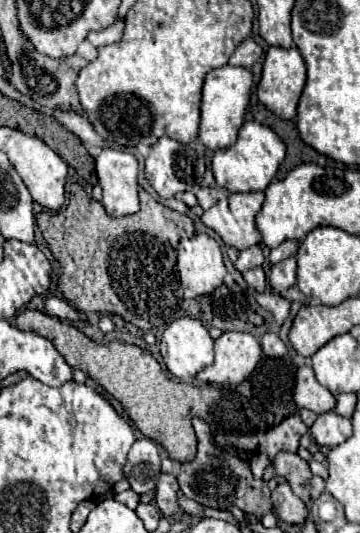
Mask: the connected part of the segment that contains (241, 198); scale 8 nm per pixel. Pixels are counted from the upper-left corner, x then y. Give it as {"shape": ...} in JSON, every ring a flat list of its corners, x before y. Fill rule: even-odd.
{"shape":[[263,192,229,194,225,196,225,200,227,200,227,210,231,212,231,218,223,220,223,214,219,218,215,216,217,210,223,212,223,204,221,204,205,210,205,214,201,216,203,224,211,226,227,246,233,246,237,250,247,250,255,244,261,244,263,236,255,226,255,216,265,202,265,194],[217,224,225,224,225,228]]}

